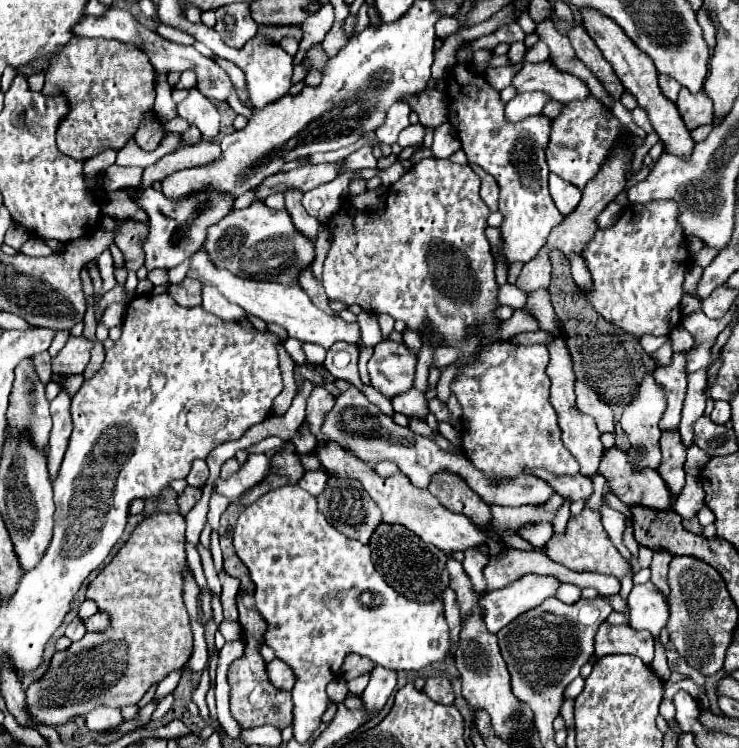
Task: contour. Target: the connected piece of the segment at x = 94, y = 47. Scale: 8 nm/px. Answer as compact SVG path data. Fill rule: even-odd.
M73 38L61 52L51 56L43 94L63 94L67 98L71 110L59 122L57 148L67 156L85 162L103 150L121 150L135 136L143 118L153 114L155 68L147 54L131 42Z

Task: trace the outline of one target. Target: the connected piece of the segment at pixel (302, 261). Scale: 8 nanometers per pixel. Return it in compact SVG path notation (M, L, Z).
M255 202L249 208L227 214L219 224L209 226L207 238L205 238L205 252L209 254L211 262L217 268L225 268L239 278L259 278L259 280L281 282L281 284L295 284L299 272L307 268L315 256L313 242L301 236L301 232L295 232L295 226L291 224L287 210L271 210L265 204L255 204Z

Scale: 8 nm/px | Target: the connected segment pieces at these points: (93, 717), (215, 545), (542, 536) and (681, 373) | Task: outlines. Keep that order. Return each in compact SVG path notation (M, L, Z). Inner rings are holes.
M99 706L99 708L85 714L85 724L93 732L103 732L111 726L117 726L119 722L123 722L121 712L115 708L107 708L107 706Z
M212 531L210 540L210 551L212 554L213 562L217 573L223 569L223 556L219 544L219 534L216 531Z
M533 522L531 526L523 526L519 528L519 536L523 540L527 540L533 548L541 548L547 544L549 536L553 534L553 526L551 524L539 524L539 522Z
M679 352L679 354L673 354L673 362L669 366L657 368L657 372L653 372L653 376L655 376L657 384L663 388L665 400L667 400L667 408L665 408L663 420L659 422L659 428L663 432L679 428L681 408L683 408L685 388L687 388L685 364L687 364L687 356Z

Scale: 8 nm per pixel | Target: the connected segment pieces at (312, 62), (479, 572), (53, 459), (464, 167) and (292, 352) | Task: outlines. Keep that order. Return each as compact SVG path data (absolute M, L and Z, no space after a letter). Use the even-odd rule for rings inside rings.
M321 46L311 48L305 58L307 58L307 62L309 62L309 66L305 64L305 70L307 70L307 72L309 72L309 70L321 70L321 68L325 68L325 64L327 64L327 60L329 60Z
M469 548L469 550L465 550L465 560L461 564L463 564L463 570L473 584L473 590L477 594L485 594L487 582L485 582L483 570L487 566L487 556L479 548Z
M61 390L59 396L51 402L51 416L53 416L53 430L51 430L51 438L49 438L49 450L47 450L47 468L49 468L49 478L55 480L59 466L63 462L65 450L67 450L67 442L71 436L71 414L69 414L69 404L71 404L71 396Z
M425 158L419 164L415 164L411 168L411 172L403 174L397 182L389 187L387 210L385 210L383 216L375 216L373 212L359 212L353 206L343 204L341 212L337 212L335 220L331 220L331 224L329 224L331 232L333 232L333 244L331 244L331 252L329 252L329 256L325 260L325 266L323 266L323 286L325 286L325 292L327 292L329 300L341 300L347 306L349 304L359 304L363 310L375 312L375 314L387 312L395 320L403 320L407 324L407 328L413 328L413 330L419 330L419 332L423 332L425 322L429 320L433 324L435 336L439 336L443 346L459 348L463 352L461 360L469 358L471 352L481 346L481 340L485 336L489 336L491 332L495 332L497 326L499 326L499 320L493 316L493 310L497 308L497 300L495 298L497 298L497 292L499 292L499 286L495 282L495 258L493 258L491 246L489 246L489 242L485 238L489 208L479 196L479 184L481 184L481 180L479 180L479 176L473 172L473 168L469 164L453 164L449 160ZM477 326L481 328L481 332L475 332Z
M288 338L283 345L296 364L301 364L301 362L305 360L305 354L302 350L302 342Z

